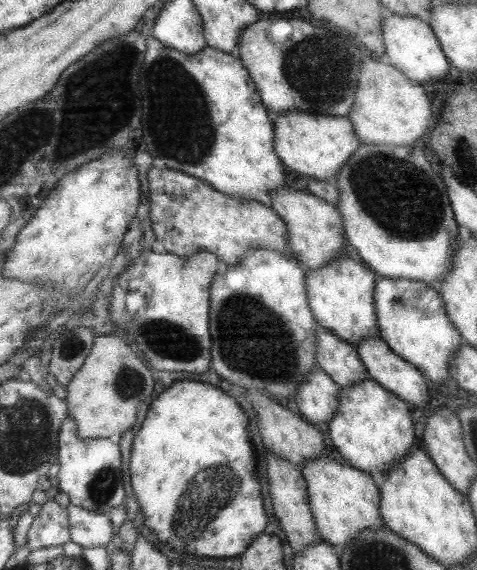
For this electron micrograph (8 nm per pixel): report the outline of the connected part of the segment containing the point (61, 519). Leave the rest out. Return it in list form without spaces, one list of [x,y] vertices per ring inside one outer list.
[[[46,501],[28,531],[29,550],[62,546],[71,540],[69,512],[59,502]]]

